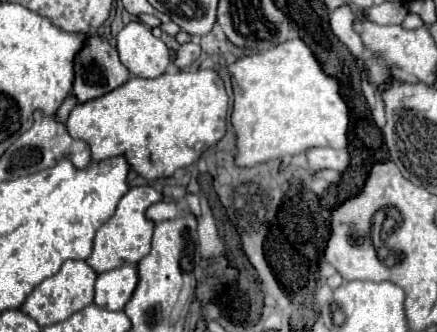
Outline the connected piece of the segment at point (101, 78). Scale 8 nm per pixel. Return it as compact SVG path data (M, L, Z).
M90 36L74 58L72 94L78 102L94 100L130 78L116 48L102 36Z

